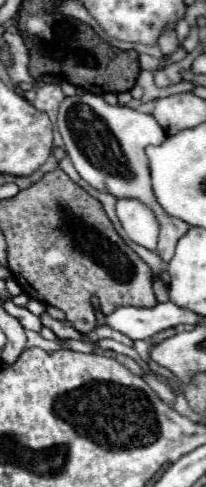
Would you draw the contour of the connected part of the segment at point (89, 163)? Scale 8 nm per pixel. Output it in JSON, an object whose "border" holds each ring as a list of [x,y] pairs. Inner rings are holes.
{"border":[[[83,93],[83,95],[65,97],[65,101],[59,107],[57,127],[63,137],[69,159],[73,161],[77,173],[91,187],[111,193],[115,197],[139,197],[139,201],[155,209],[155,215],[159,217],[159,225],[161,225],[157,253],[163,261],[171,261],[175,253],[175,245],[179,237],[187,233],[189,225],[175,217],[167,217],[167,213],[163,213],[163,209],[155,205],[155,197],[151,197],[151,181],[149,181],[145,147],[159,145],[165,141],[167,135],[159,127],[159,123],[151,115],[143,115],[135,109],[129,109],[123,105],[113,107],[101,95]]]}

